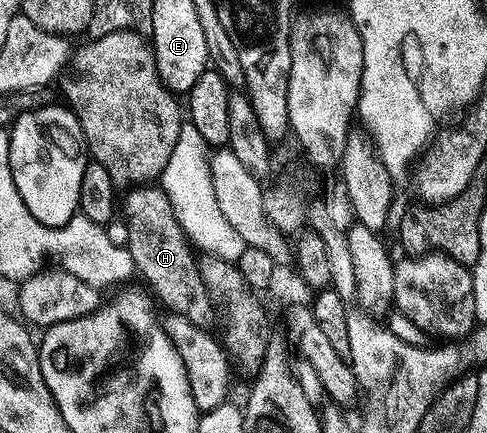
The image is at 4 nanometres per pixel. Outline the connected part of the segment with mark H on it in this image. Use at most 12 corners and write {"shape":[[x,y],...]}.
{"shape":[[160,187],[126,197],[137,276],[173,316],[213,330],[198,257]]}

